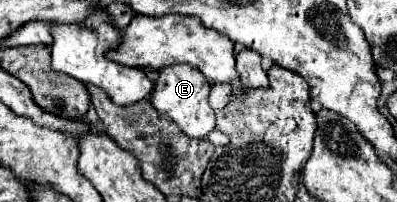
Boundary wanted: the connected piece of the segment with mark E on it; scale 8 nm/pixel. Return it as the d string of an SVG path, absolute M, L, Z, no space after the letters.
M176 64L158 72L156 86L150 94L150 104L160 112L160 116L168 116L186 136L190 138L206 138L214 130L214 110L208 104L210 82L192 66Z

